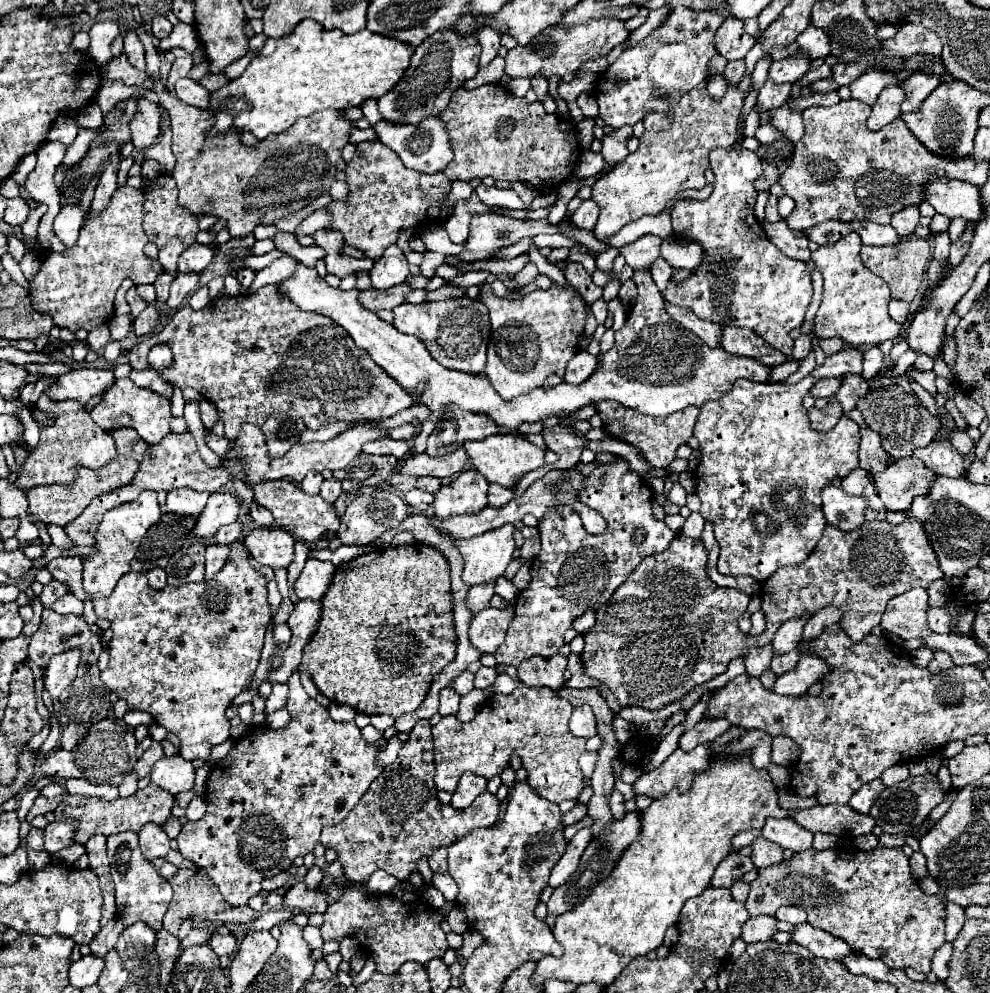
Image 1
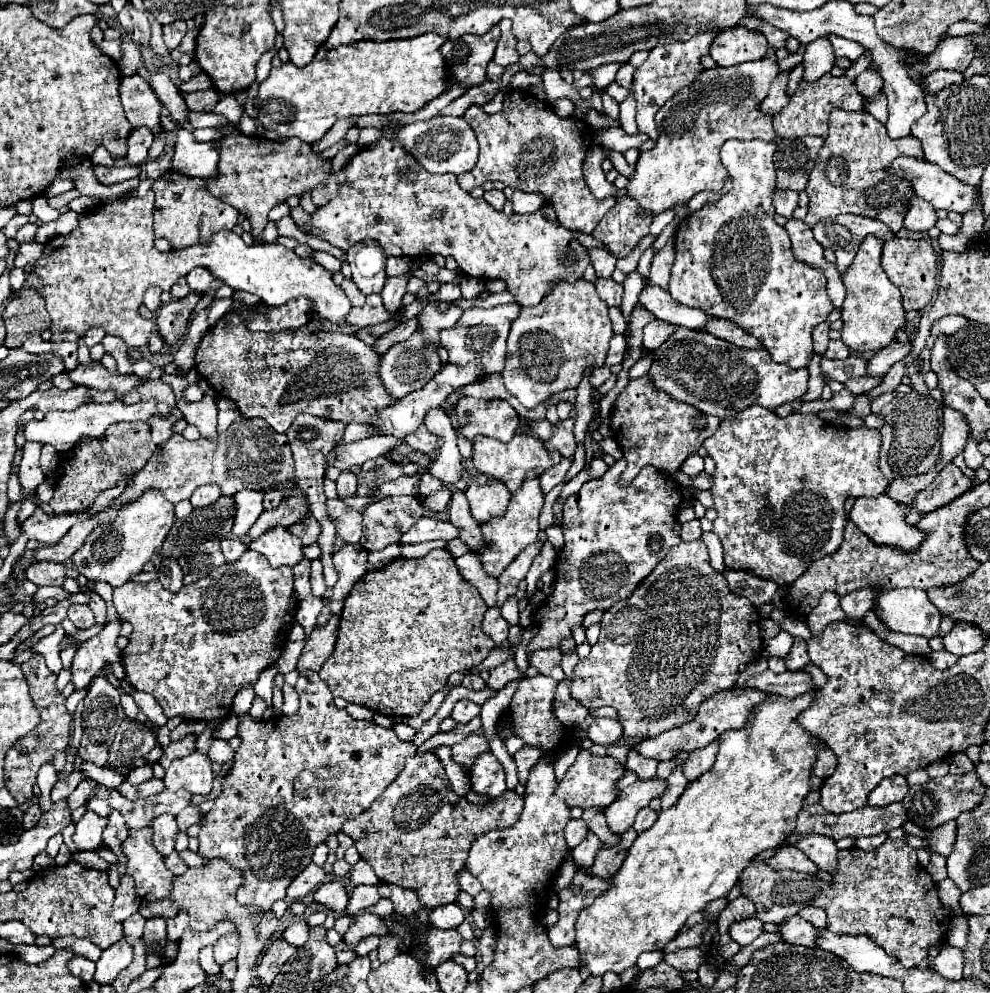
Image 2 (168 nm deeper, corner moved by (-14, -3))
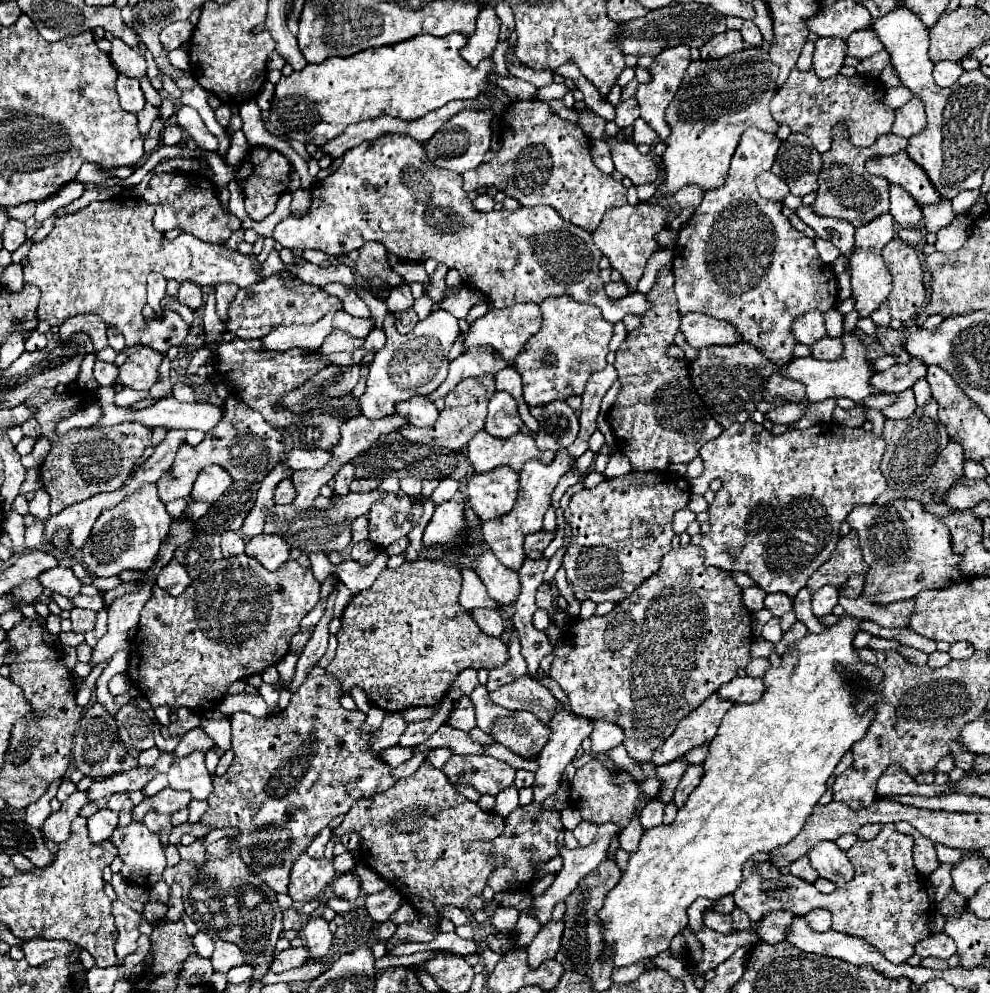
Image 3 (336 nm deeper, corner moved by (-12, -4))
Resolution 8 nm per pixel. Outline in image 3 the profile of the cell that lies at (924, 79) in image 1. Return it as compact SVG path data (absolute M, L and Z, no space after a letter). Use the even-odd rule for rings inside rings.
M940 61L934 65L934 83L940 85L940 87L950 87L954 85L960 75L964 73L962 65L958 61Z

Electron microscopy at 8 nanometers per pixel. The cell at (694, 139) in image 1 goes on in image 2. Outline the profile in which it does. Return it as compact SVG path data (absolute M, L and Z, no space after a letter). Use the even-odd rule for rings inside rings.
M776 60L744 62L730 68L716 66L702 70L698 80L684 88L664 104L656 114L660 138L650 152L642 152L636 164L636 174L630 178L626 190L630 198L652 212L660 214L674 204L688 202L702 190L722 192L728 180L728 170L720 162L720 148L730 138L760 138L774 140L772 116L760 110L760 102L766 98L770 82L780 72Z

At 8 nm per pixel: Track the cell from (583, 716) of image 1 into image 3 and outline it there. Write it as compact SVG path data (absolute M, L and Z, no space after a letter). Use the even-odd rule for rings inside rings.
M594 721L594 731L590 735L592 739L592 749L598 751L608 751L618 747L624 741L624 731L608 721Z

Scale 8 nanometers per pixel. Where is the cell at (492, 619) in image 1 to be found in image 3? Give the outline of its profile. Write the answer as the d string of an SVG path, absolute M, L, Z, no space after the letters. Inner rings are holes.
M472 609L470 611L474 621L478 623L478 627L482 629L482 633L492 635L492 637L500 637L504 631L504 621L500 617L498 609Z

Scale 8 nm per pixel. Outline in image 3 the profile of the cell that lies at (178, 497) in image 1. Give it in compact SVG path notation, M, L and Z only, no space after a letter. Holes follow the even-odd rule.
M208 465L200 471L198 479L194 481L194 489L192 489L190 497L194 501L214 503L230 487L230 483L232 483L232 479L224 469L220 469L218 465Z

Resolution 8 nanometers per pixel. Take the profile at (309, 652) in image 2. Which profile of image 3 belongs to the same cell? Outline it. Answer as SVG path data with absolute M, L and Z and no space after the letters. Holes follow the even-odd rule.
M330 635L328 649L326 649L326 653L322 655L322 659L316 663L316 667L322 667L322 669L326 669L326 667L330 665L330 661L334 659L334 653L336 653L336 637L334 637L334 635Z

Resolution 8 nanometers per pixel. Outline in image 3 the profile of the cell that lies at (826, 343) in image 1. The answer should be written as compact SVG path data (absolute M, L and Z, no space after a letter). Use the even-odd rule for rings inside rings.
M824 337L824 339L816 341L816 345L812 345L812 357L814 357L814 359L834 361L834 359L840 359L840 357L842 357L842 353L844 353L842 339Z

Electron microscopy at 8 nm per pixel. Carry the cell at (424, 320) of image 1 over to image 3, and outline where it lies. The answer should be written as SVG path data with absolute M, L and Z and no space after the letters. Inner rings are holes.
M518 303L512 307L504 307L504 309L490 309L484 317L476 319L474 323L470 323L470 329L466 331L464 337L464 353L470 347L492 347L498 355L502 355L502 359L506 363L512 363L516 359L516 353L522 349L522 345L528 341L528 337L532 333L536 333L540 329L540 307L536 303Z

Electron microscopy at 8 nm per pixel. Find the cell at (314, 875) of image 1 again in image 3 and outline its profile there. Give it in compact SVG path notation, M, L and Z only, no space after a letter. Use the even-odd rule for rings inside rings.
M346 851L346 853L338 855L338 857L334 857L334 869L336 869L338 873L350 873L350 871L354 869L354 859L352 859L352 855Z

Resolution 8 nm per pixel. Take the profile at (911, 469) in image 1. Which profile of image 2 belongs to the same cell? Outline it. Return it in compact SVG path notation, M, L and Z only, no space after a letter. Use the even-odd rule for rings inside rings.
M948 464L942 472L938 472L934 482L926 490L918 492L918 496L914 500L914 508L922 510L922 512L934 512L934 510L950 504L958 496L962 496L962 492L968 492L972 486L974 486L974 482L970 478L966 478L960 472L960 468L956 468L954 464Z

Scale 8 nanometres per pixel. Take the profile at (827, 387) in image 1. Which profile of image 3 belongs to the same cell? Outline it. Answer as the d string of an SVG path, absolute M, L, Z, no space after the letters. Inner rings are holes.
M912 357L906 365L892 365L882 373L874 373L874 377L870 377L870 385L884 393L900 393L912 387L920 377L924 377L924 373L926 365L920 363L918 357Z

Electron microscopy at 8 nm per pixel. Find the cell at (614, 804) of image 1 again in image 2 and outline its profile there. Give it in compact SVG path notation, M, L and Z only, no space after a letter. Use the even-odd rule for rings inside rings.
M642 808L638 814L636 814L636 822L634 822L634 830L640 834L640 832L644 832L644 830L648 830L652 824L654 824L654 820L658 818L658 812L654 812L652 808Z

